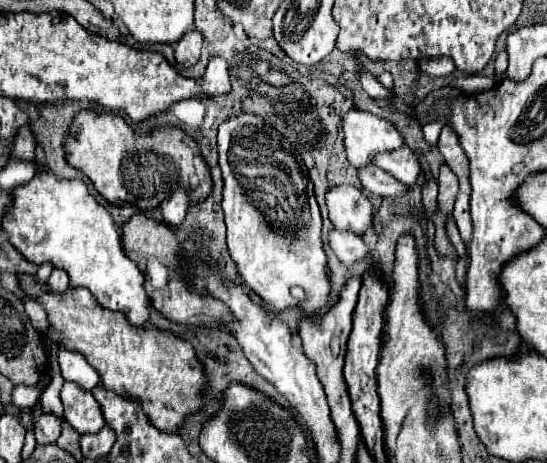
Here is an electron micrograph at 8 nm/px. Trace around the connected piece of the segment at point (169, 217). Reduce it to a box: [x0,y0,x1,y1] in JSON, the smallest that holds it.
[159,191,189,229]

